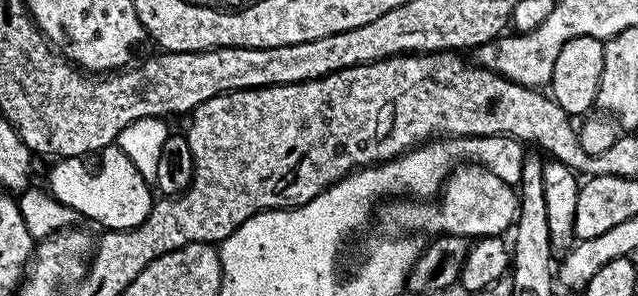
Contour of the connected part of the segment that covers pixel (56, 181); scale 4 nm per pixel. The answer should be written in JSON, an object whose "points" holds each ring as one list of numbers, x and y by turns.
{"points":[[117,144,102,150,100,160,102,162,99,163,98,170,87,181,86,176,90,171,83,158,66,157,57,160,46,183,49,193,57,198,60,204,66,204,83,218,99,221,103,230,140,227,140,223,148,219,156,200,151,182,146,181,140,171,136,171,132,159,128,159,128,155,124,155,124,151,118,148]]}

